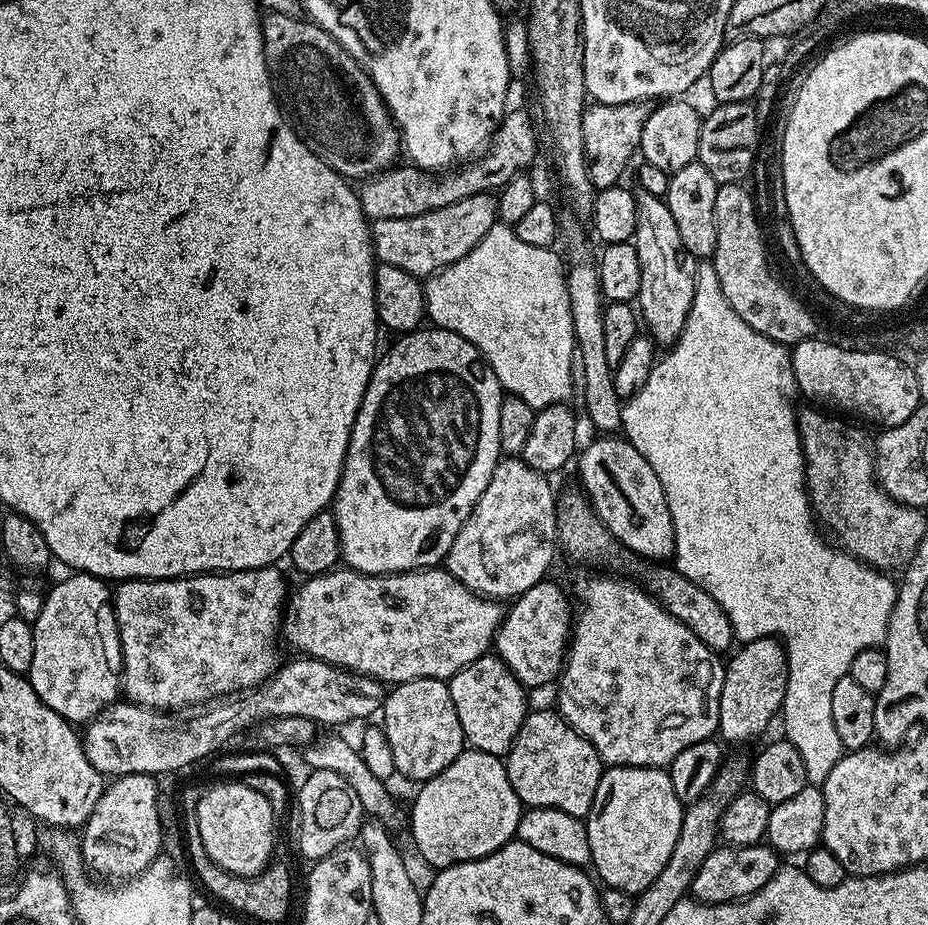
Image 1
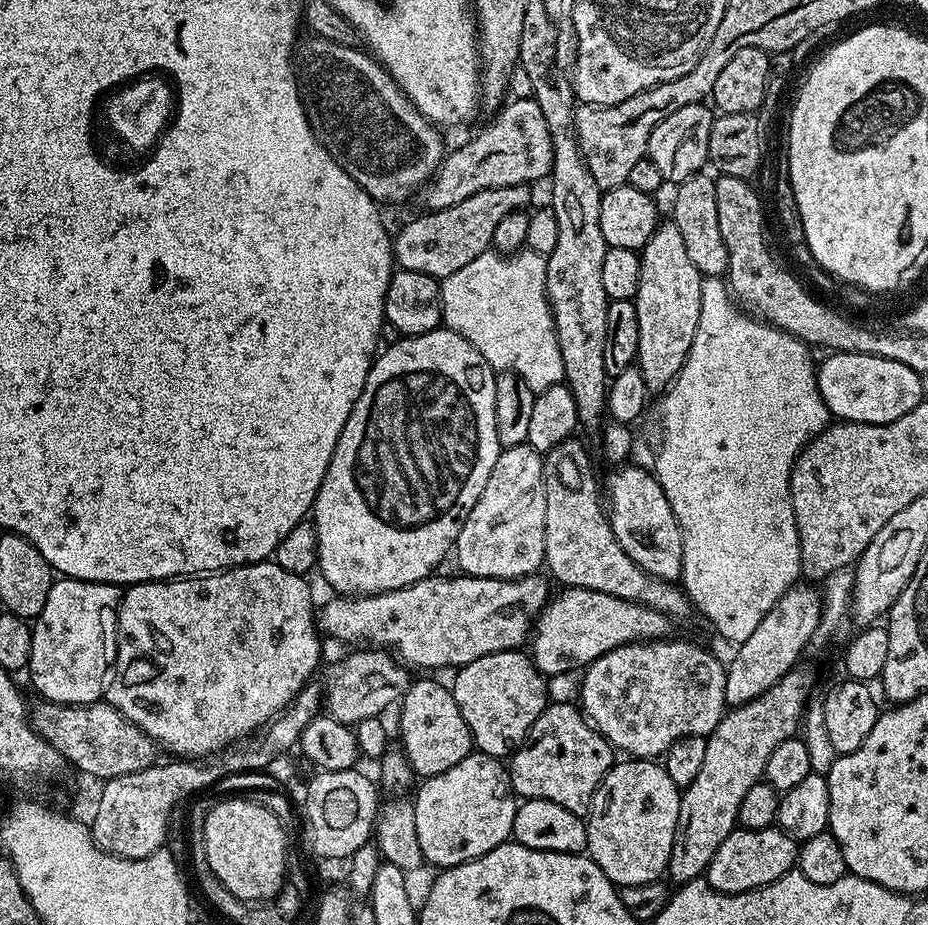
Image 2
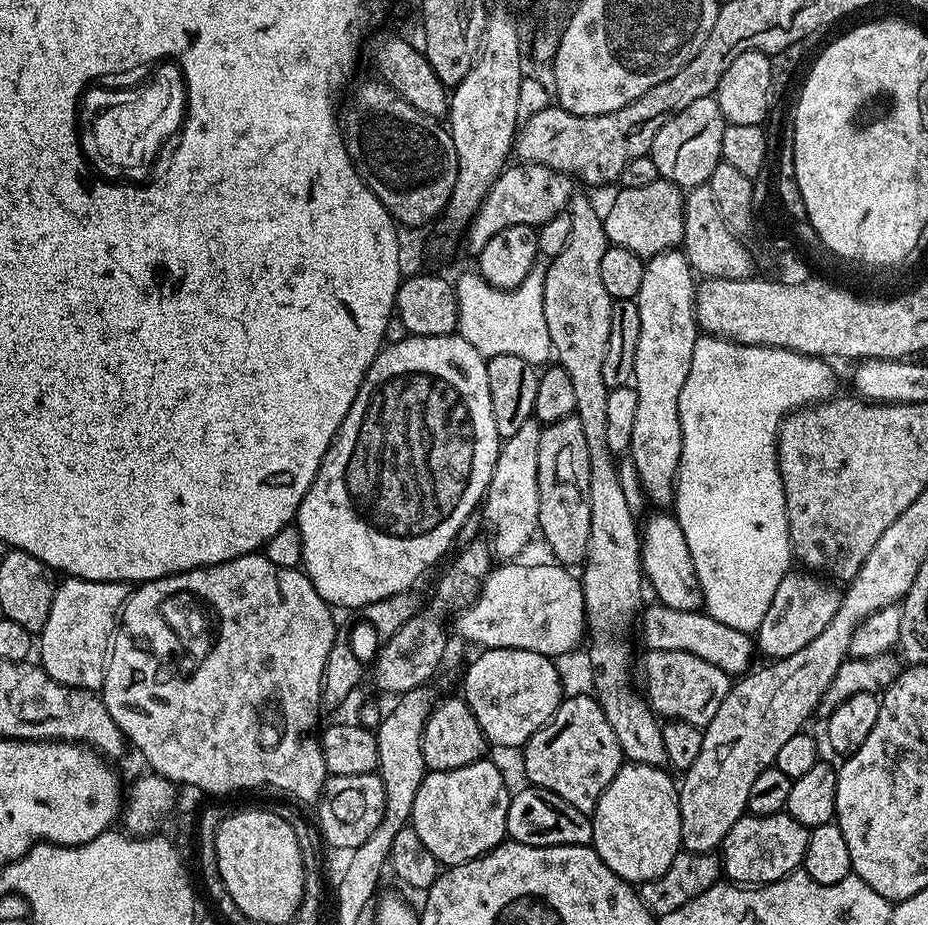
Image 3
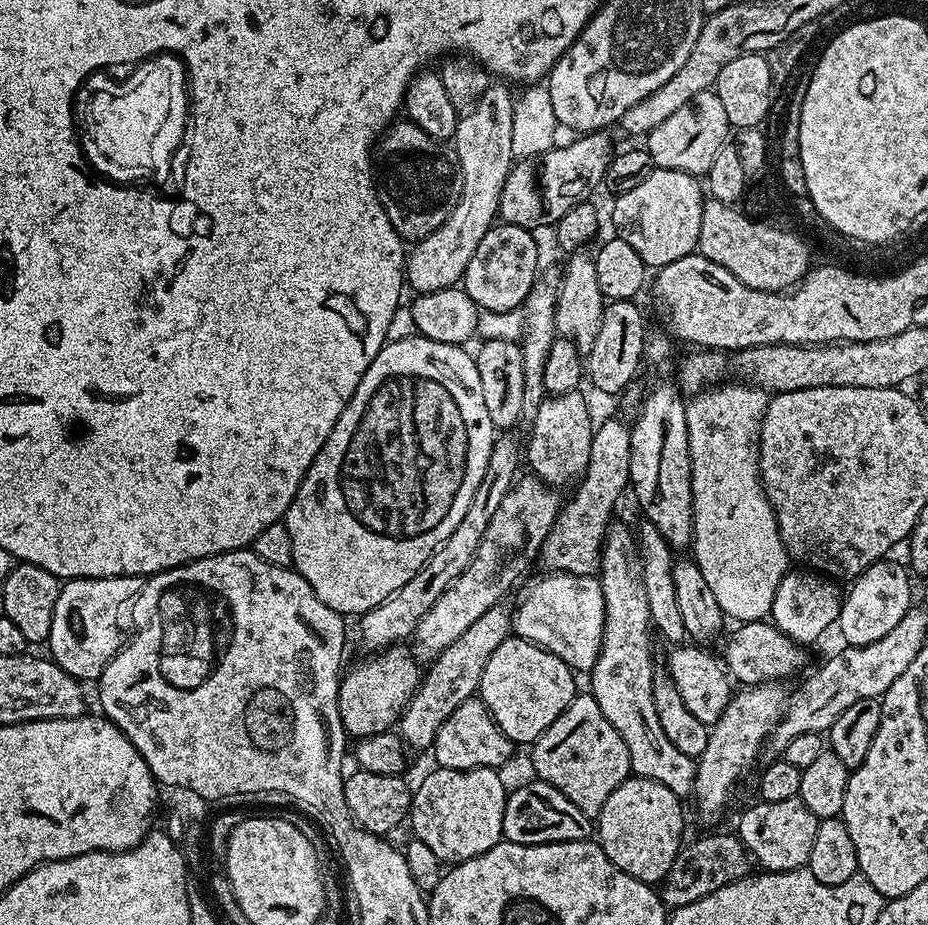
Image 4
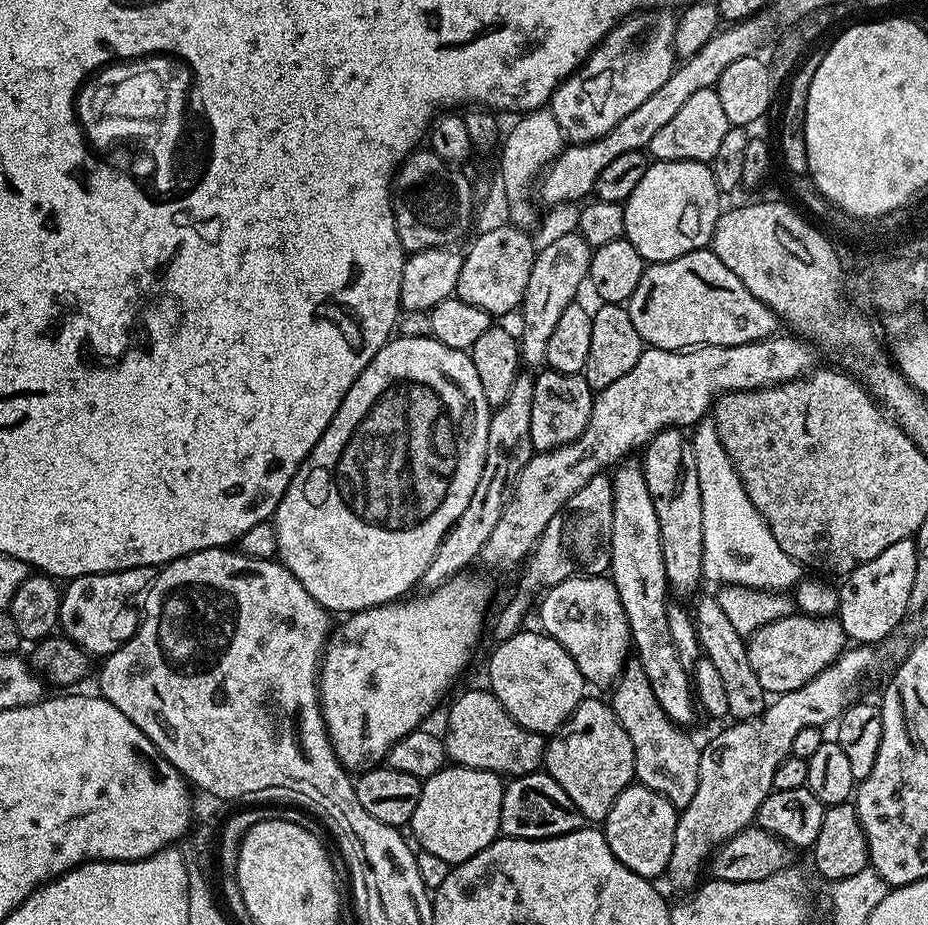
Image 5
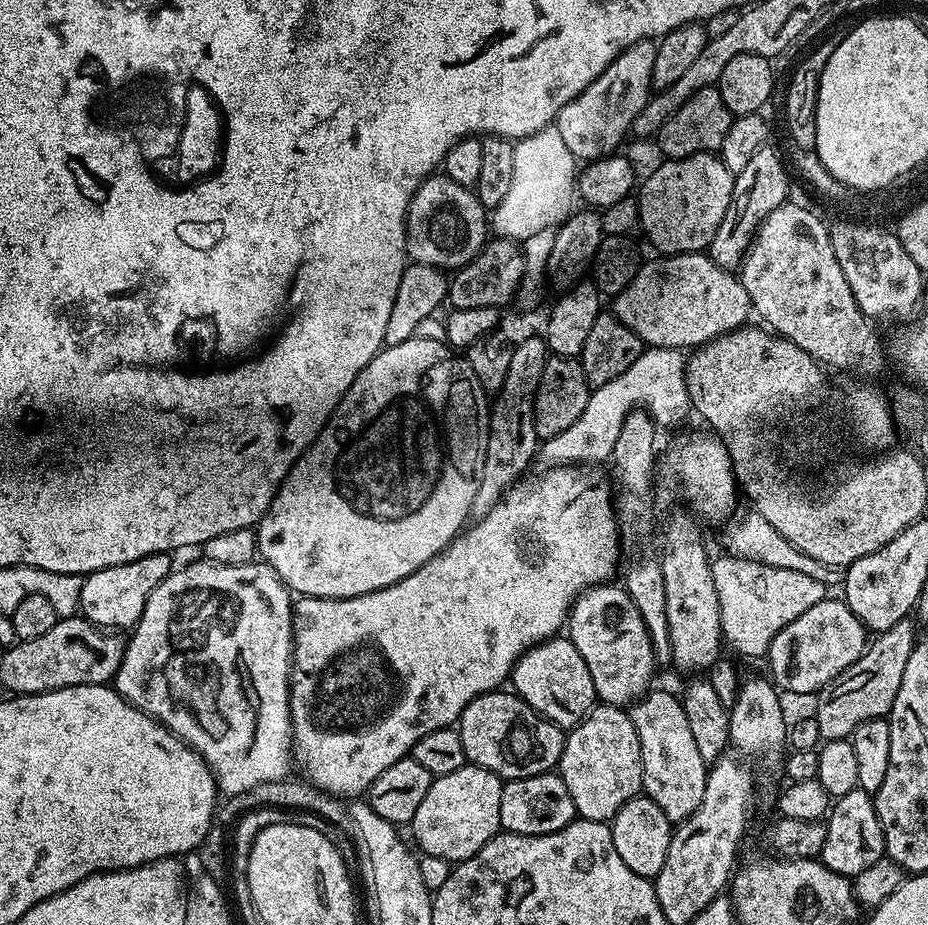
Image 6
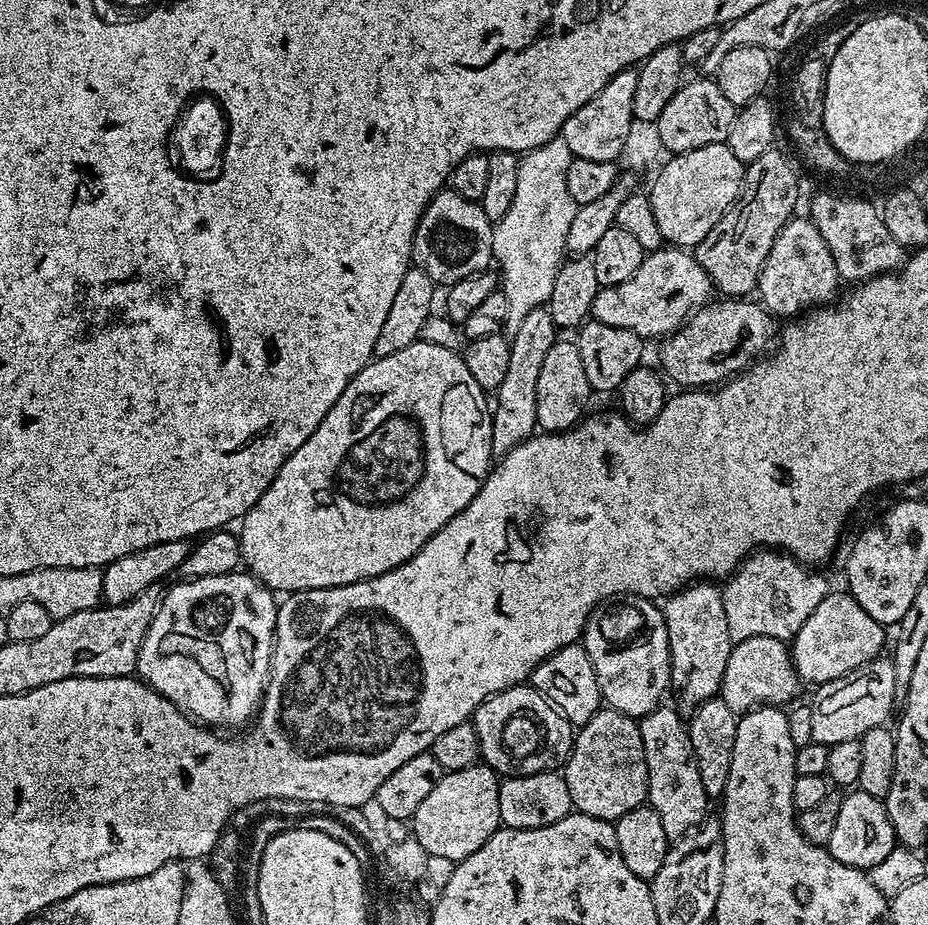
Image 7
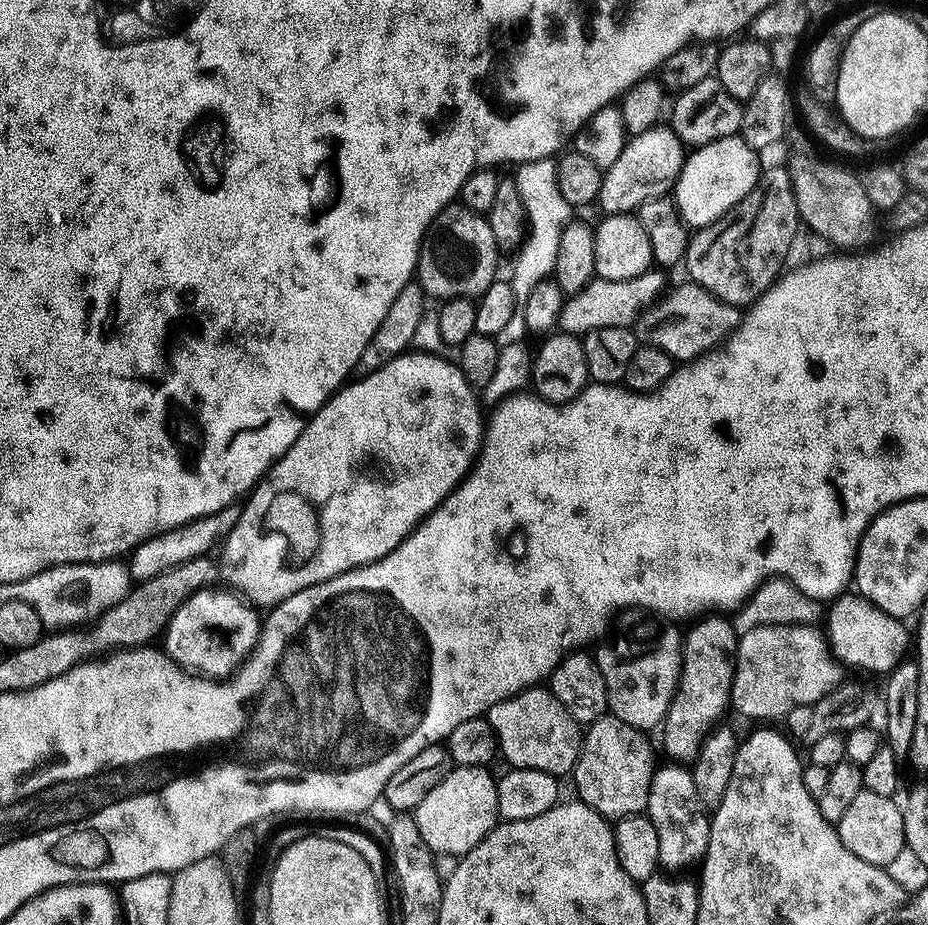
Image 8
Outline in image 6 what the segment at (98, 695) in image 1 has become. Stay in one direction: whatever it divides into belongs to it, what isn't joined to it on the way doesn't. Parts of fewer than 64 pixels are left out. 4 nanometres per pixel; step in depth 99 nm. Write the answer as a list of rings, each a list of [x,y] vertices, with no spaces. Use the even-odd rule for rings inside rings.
[[[169,553],[146,554],[138,562],[126,562],[122,566],[110,566],[106,570],[89,572],[84,576],[79,615],[97,628],[105,630],[131,629],[142,618],[148,596],[168,577]]]

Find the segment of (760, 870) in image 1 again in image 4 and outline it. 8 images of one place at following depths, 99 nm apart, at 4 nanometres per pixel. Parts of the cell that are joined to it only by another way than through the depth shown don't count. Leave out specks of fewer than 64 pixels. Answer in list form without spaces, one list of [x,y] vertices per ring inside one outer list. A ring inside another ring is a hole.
[[[799,796],[785,798],[782,802],[760,800],[755,803],[741,814],[738,829],[740,841],[744,843],[749,857],[766,872],[789,872],[805,867],[810,850],[814,850],[814,837],[818,835],[821,822],[818,817]]]

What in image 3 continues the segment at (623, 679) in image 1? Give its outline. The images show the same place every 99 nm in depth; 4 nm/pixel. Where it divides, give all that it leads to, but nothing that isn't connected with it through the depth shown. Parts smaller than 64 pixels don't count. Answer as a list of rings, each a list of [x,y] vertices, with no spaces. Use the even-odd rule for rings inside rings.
[[[645,651],[644,656],[644,692],[652,711],[657,717],[668,720],[685,720],[697,726],[703,726],[718,714],[722,698],[726,698],[730,687],[730,677],[718,666],[702,662],[689,652]]]

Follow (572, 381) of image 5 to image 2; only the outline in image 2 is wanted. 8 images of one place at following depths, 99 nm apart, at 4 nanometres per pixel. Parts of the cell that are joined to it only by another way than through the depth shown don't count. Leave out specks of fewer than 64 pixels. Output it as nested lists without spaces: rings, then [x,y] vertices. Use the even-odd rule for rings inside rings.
[[[576,438],[563,440],[558,442],[558,446],[554,446],[554,450],[543,453],[546,496],[544,564],[552,571],[551,579],[553,581],[556,579],[557,585],[565,588],[598,590],[614,598],[645,604],[647,608],[666,614],[673,622],[679,622],[686,619],[688,615],[693,615],[692,602],[679,583],[671,580],[657,580],[649,576],[636,565],[634,558],[630,558],[630,554],[626,554],[626,550],[622,550],[612,529],[612,521],[606,515],[601,489],[600,492],[596,489],[596,472],[592,469],[592,460],[578,440]]]

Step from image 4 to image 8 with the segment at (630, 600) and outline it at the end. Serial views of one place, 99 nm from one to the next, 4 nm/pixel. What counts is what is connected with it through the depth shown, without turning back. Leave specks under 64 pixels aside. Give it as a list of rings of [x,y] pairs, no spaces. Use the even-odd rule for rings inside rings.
[[[668,762],[655,769],[650,782],[650,798],[646,815],[658,830],[658,854],[661,865],[673,864],[680,868],[683,864],[703,861],[708,852],[710,838],[710,812],[702,799],[698,798],[697,787],[691,771],[683,763]]]

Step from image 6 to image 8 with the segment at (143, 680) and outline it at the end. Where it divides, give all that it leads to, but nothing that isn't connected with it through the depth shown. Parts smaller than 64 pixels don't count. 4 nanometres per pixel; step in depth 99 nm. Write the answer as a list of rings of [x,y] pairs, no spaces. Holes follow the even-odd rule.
[[[213,586],[193,592],[168,619],[162,652],[172,664],[200,678],[228,678],[252,655],[260,638],[261,617],[256,617],[257,609],[249,601],[227,591]]]

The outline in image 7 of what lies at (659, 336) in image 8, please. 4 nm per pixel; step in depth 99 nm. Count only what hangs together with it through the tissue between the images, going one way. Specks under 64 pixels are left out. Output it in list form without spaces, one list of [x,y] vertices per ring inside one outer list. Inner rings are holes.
[[[713,299],[711,302],[696,309],[676,331],[669,332],[667,336],[659,341],[661,364],[659,364],[659,367],[662,369],[663,375],[671,383],[673,380],[674,383],[680,384],[676,386],[684,390],[704,390],[709,386],[719,386],[725,380],[749,367],[773,343],[774,328],[772,332],[772,323],[774,323],[772,313],[755,299]]]

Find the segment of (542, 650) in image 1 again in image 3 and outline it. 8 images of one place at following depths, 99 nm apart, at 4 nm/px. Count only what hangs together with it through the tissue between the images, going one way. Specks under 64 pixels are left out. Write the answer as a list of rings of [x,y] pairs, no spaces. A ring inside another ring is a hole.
[[[659,602],[650,604],[643,609],[638,620],[645,649],[654,652],[689,652],[702,658],[702,662],[710,662],[710,666],[718,666],[730,678],[739,678],[753,667],[754,640],[749,633],[734,630],[734,626],[722,626],[718,618],[709,616],[703,610],[670,610],[670,606]]]

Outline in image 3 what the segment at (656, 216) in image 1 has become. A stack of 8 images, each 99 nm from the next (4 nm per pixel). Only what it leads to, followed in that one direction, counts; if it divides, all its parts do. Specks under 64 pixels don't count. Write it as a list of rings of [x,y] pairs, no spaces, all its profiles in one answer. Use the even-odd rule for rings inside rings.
[[[673,250],[645,263],[642,286],[638,286],[638,350],[634,354],[631,383],[638,394],[630,459],[638,466],[640,487],[656,506],[668,506],[676,495],[676,475],[682,454],[682,426],[678,418],[678,394],[686,386],[698,335],[696,322],[697,277],[683,251]]]

